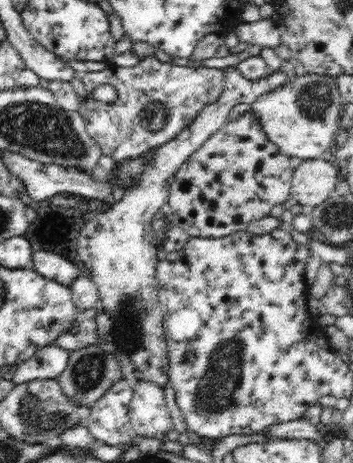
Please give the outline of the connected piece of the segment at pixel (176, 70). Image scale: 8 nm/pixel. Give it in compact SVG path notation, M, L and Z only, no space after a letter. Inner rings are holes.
M154 54L141 60L136 67L109 65L104 71L80 75L88 92L104 83L116 90L117 98L113 102L84 100L79 108L88 136L96 140L102 155L109 155L115 163L134 159L174 139L206 105L220 97L225 73L229 70L178 67L163 63Z

